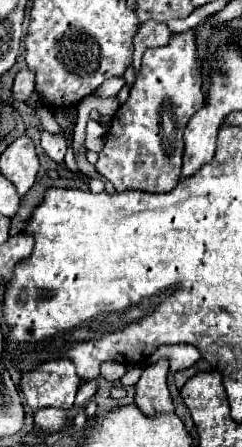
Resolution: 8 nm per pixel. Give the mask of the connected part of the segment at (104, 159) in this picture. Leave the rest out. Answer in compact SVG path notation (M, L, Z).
M185 30L179 34L171 34L169 44L147 48L143 54L143 64L137 74L137 80L131 88L127 102L115 112L109 132L105 138L105 146L99 152L99 160L95 164L97 172L105 176L117 192L125 190L143 190L143 192L169 192L179 182L179 170L183 162L183 130L191 116L199 112L205 104L203 96L203 72L201 62L197 58L197 36L193 30Z

